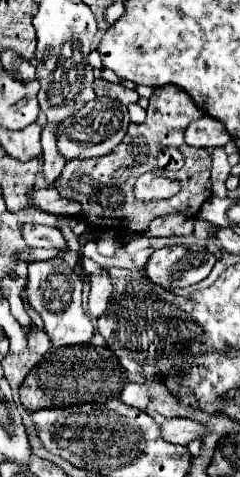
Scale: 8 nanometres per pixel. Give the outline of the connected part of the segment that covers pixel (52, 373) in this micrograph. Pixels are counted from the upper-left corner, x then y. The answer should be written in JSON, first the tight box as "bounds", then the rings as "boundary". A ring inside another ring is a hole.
{"bounds":[19,347,125,411],"boundary":[[[51,347],[41,357],[41,363],[37,363],[37,367],[33,367],[19,385],[19,401],[27,411],[53,409],[73,403],[91,403],[99,399],[119,399],[125,385],[125,369],[117,361],[115,353],[107,347]]]}

